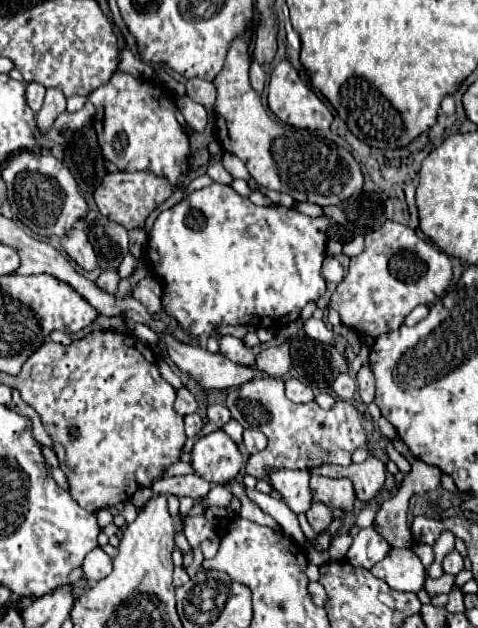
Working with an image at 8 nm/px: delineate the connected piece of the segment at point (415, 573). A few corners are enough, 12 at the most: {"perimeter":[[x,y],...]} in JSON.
{"perimeter":[[411,548],[391,552],[371,568],[391,590],[419,592],[423,564]]}

